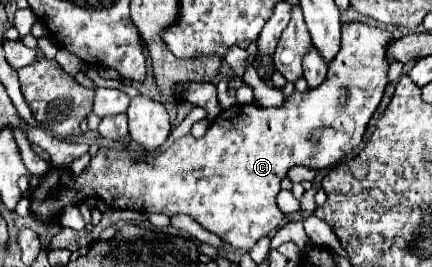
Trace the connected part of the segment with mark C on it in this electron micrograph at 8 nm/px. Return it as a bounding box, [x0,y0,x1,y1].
[32,21,392,251]

